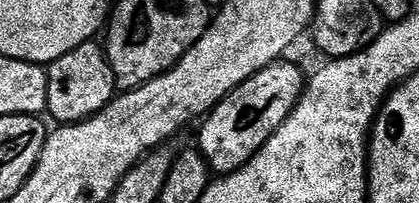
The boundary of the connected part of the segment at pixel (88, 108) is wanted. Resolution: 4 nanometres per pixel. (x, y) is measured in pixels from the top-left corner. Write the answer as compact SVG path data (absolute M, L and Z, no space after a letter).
M96 42L84 43L79 49L71 49L67 57L59 57L59 61L48 64L47 111L58 119L58 124L82 123L98 115L118 94L117 78L113 76L109 56L97 46Z

